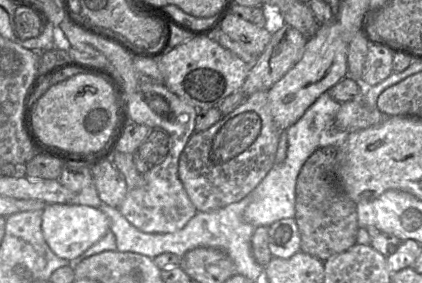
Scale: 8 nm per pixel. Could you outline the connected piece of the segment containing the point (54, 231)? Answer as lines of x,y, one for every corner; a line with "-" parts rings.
48,204
42,213
42,233
58,257
74,260
97,243
110,230
110,220
100,209
71,204

